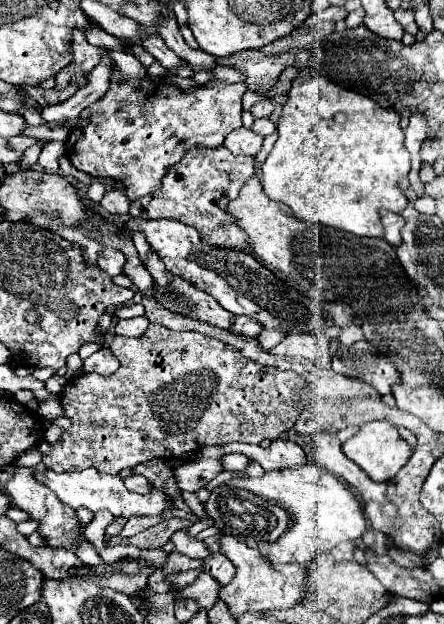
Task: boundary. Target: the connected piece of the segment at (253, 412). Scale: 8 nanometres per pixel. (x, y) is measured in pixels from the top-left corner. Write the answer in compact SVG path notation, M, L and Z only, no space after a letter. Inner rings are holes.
M152 323L146 333L142 337L120 337L114 335L110 341L110 349L112 353L118 357L120 361L120 369L108 377L100 377L96 373L82 373L80 377L74 377L72 383L68 383L62 391L62 407L64 407L64 415L72 421L72 429L62 433L62 439L58 443L52 445L52 451L48 455L44 455L44 465L48 469L54 471L68 471L68 469L84 469L84 467L94 467L100 473L108 473L108 475L118 475L118 471L122 469L132 469L138 463L144 463L148 459L154 457L166 457L166 459L174 459L180 457L184 453L202 449L206 445L226 445L232 441L238 443L260 443L262 439L278 439L284 431L292 429L296 419L298 419L298 411L302 407L300 399L302 399L302 389L304 389L304 377L298 375L296 371L280 371L278 367L268 367L268 365L260 365L256 361L246 359L236 347L226 345L218 339L212 339L208 335L202 335L198 331L172 331L164 325Z

